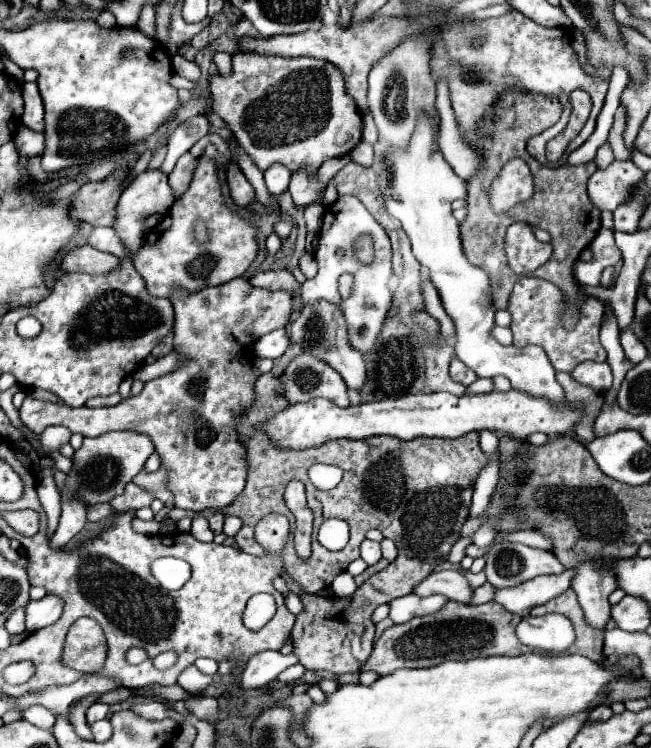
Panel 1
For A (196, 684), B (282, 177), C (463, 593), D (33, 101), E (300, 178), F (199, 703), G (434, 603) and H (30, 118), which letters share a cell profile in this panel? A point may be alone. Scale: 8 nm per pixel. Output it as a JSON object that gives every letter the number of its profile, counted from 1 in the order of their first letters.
{"A":1,"B":2,"C":3,"D":4,"E":5,"F":6,"G":7,"H":4}

